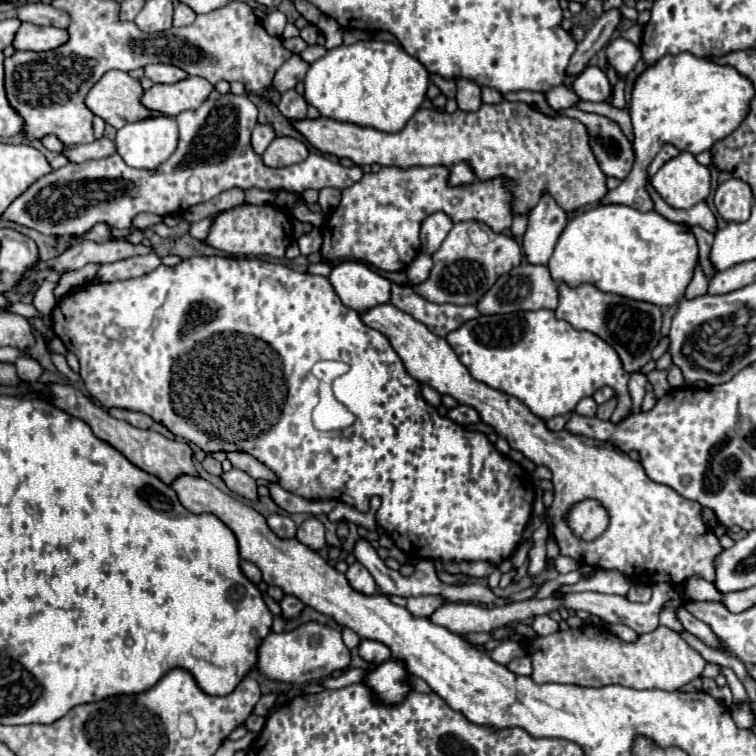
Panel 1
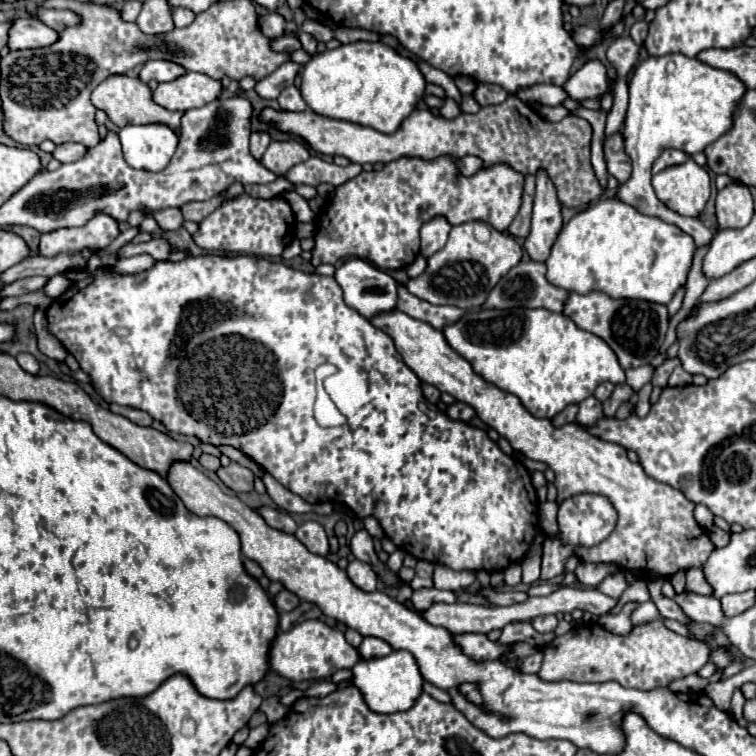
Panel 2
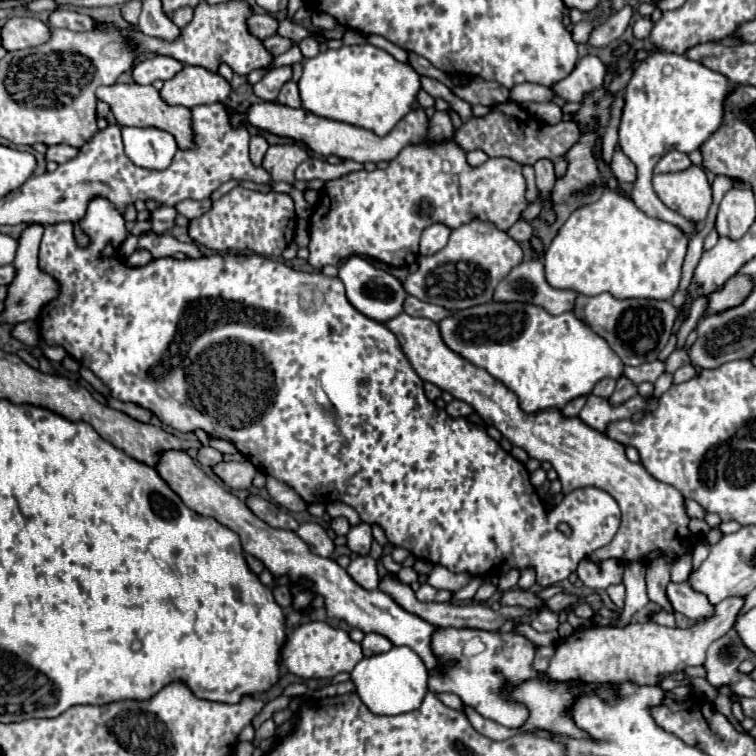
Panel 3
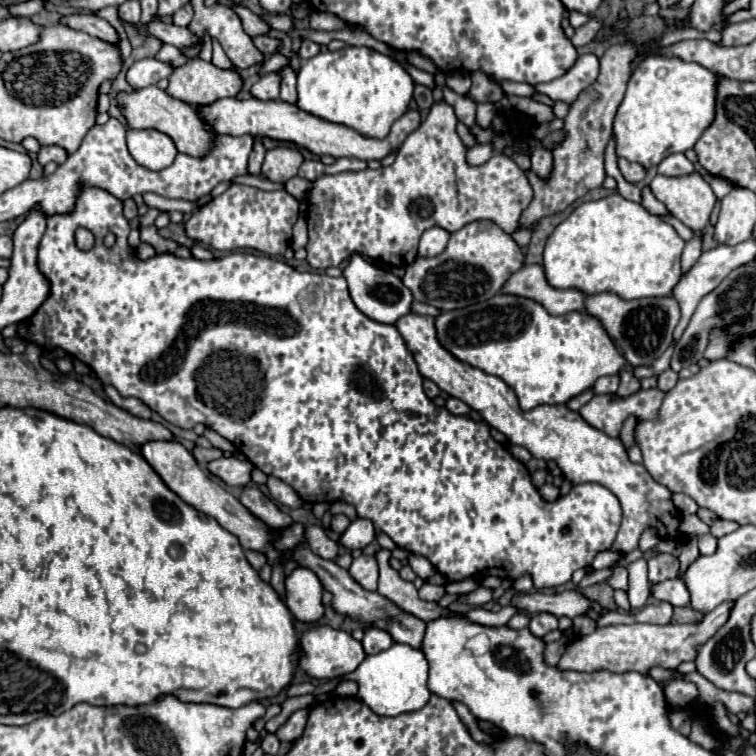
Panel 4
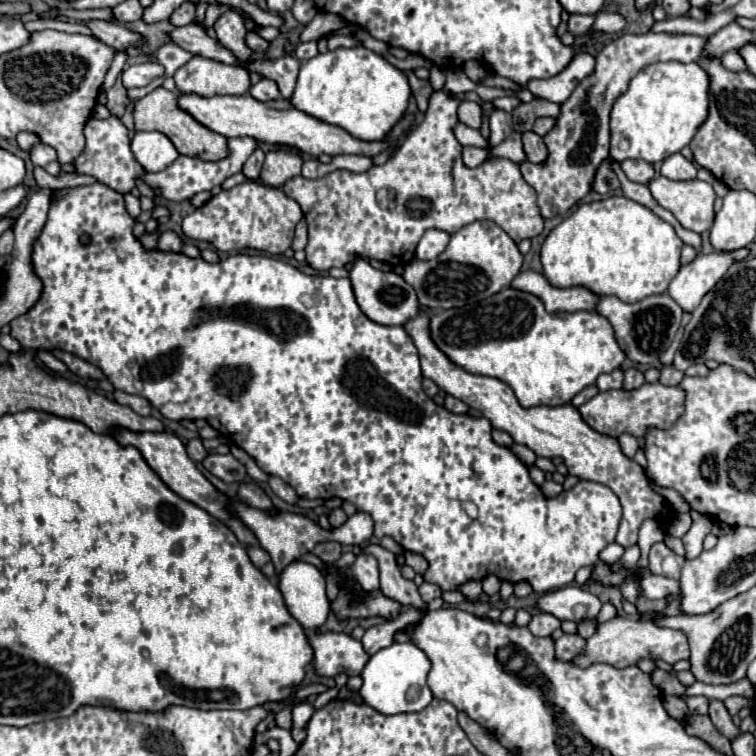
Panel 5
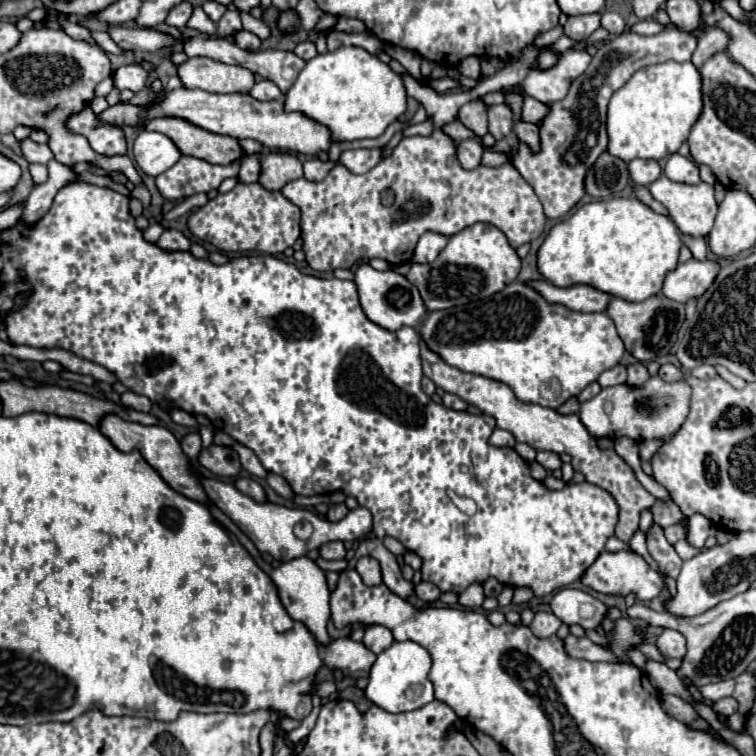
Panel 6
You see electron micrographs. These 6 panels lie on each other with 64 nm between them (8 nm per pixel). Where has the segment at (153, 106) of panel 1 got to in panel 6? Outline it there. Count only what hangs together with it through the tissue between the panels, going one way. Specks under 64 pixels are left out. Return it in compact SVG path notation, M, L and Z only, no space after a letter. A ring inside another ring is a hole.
M188 58L178 66L178 78L186 88L200 88L216 94L248 94L254 86L254 74L242 66L220 64L212 58Z

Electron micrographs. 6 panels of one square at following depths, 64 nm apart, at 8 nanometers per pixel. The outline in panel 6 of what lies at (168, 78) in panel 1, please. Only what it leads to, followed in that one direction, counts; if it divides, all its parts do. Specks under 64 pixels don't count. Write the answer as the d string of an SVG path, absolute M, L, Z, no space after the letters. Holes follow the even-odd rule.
M128 64L128 66L120 66L116 70L116 76L114 76L114 86L124 90L124 88L130 88L132 92L138 92L146 86L148 82L148 70L138 66L138 64Z

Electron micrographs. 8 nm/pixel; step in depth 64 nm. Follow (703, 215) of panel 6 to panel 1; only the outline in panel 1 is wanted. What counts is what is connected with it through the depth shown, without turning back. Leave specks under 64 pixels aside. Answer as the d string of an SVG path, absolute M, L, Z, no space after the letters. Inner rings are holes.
M680 152L676 158L668 160L652 178L650 184L656 188L656 192L672 206L688 210L694 204L702 202L710 192L710 170L708 166L702 166L696 162L696 158L690 152Z

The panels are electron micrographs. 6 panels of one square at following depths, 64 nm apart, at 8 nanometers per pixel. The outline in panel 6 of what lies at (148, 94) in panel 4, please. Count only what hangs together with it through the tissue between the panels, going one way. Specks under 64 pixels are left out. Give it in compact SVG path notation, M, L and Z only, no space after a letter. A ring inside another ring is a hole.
M162 116L156 120L148 120L148 124L144 124L144 130L156 130L166 134L182 154L202 158L210 164L228 164L242 158L238 140L212 134L204 128L196 128L194 124L188 124L188 120Z

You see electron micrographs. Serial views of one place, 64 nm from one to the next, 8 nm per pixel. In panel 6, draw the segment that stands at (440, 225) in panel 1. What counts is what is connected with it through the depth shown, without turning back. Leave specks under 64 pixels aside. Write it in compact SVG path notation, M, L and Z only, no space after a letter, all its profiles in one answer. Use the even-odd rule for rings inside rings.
M426 232L420 240L418 240L418 246L416 246L416 252L414 252L414 262L420 262L420 264L426 264L426 262L432 262L436 260L436 256L442 252L442 248L448 244L448 238L444 234L438 234L438 232Z

